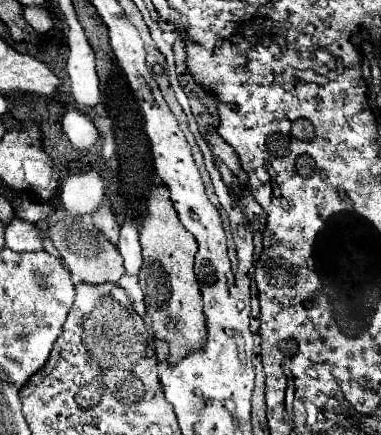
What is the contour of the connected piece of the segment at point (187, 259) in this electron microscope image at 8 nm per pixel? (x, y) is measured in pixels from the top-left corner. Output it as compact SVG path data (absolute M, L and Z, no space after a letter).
M155 185L147 195L147 217L141 225L139 241L143 247L143 265L139 271L139 283L145 293L147 313L153 319L153 335L155 339L165 341L169 345L167 361L177 363L187 353L203 345L207 327L205 327L197 277L193 273L197 241L181 225L165 185Z

